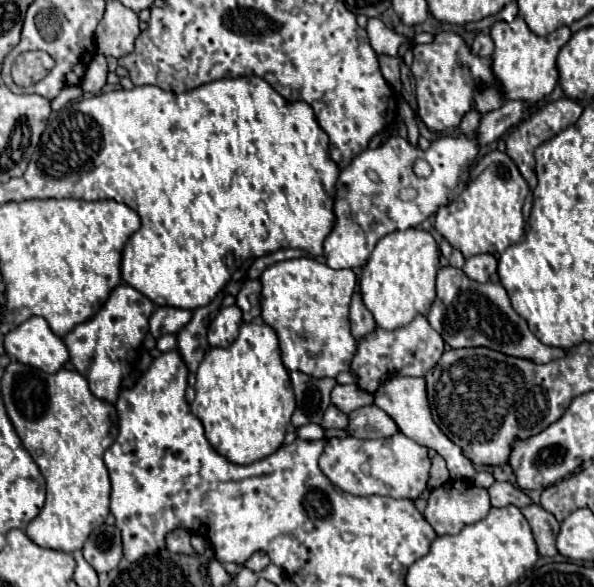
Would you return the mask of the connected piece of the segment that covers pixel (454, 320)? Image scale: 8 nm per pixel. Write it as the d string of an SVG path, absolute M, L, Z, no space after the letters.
M453 266L439 268L437 272L437 298L427 314L427 320L451 348L485 346L515 358L529 358L531 362L551 362L565 356L565 350L539 342L539 338L527 328L525 318L513 310L501 284L475 282L467 278L463 270Z

